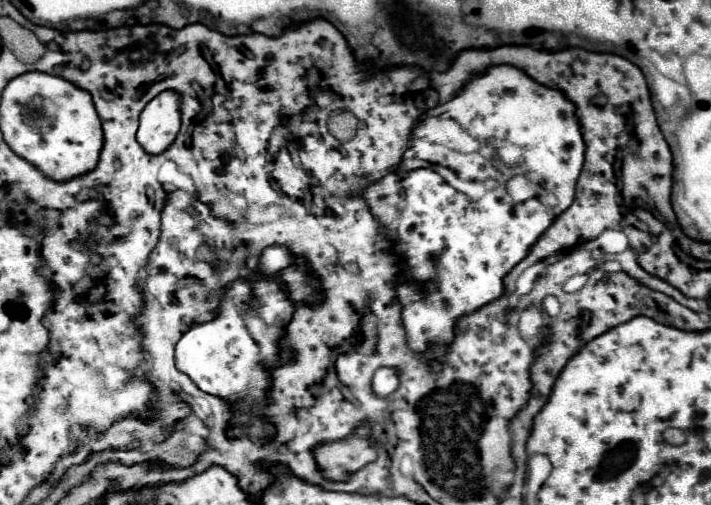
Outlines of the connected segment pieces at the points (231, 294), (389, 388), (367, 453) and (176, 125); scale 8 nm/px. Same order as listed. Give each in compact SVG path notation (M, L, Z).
M268 247L262 251L260 269L264 279L256 283L236 281L224 297L224 303L214 321L192 325L176 345L176 365L186 373L204 393L220 395L224 401L236 405L252 397L257 402L267 400L270 375L266 365L278 363L276 339L282 333L284 321L290 319L290 301L284 291L272 281L272 275L292 265L286 247Z
M380 367L375 373L372 381L372 391L374 395L382 397L388 397L394 389L398 387L398 375L394 369L388 369L388 367Z
M358 425L358 429L354 429L354 433L350 433L350 437L316 445L312 449L312 453L314 453L316 465L318 465L318 469L322 469L322 477L326 477L326 481L346 481L346 477L352 477L358 469L376 461L378 449L380 449L380 443L374 445L374 441L370 441L370 425Z
M164 91L154 97L140 115L138 143L144 151L158 155L172 145L180 129L180 109L178 95L174 91Z

